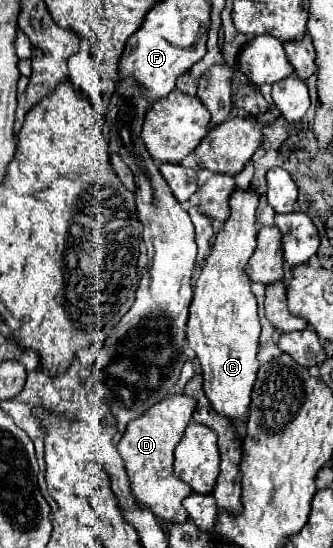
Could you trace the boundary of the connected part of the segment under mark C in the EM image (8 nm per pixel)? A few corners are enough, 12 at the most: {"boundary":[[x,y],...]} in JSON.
{"boundary":[[255,186],[229,196],[189,306],[211,406],[249,412],[259,316]]}

